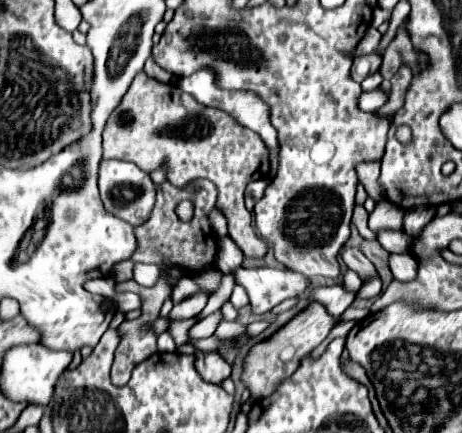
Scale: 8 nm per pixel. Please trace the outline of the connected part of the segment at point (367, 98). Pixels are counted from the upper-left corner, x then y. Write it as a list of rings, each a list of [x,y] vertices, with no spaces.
[[[383,90],[363,92],[361,98],[359,98],[359,108],[365,110],[365,112],[377,112],[387,100],[389,100],[389,96]]]

